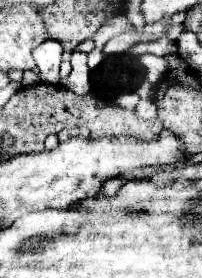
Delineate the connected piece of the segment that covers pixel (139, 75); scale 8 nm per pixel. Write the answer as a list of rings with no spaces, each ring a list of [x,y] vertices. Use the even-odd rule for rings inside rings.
[[[114,55],[106,57],[92,73],[92,93],[102,101],[114,101],[122,93],[136,91],[144,81],[144,71],[136,65],[134,59]]]

